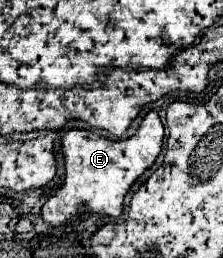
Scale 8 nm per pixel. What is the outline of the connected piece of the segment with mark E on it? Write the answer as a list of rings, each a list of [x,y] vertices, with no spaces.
[[[155,111],[147,113],[137,135],[125,141],[111,141],[93,131],[67,131],[63,137],[65,183],[43,205],[41,217],[49,227],[63,227],[73,223],[79,215],[107,215],[119,217],[123,213],[123,199],[133,183],[155,163],[163,145],[163,125]]]

